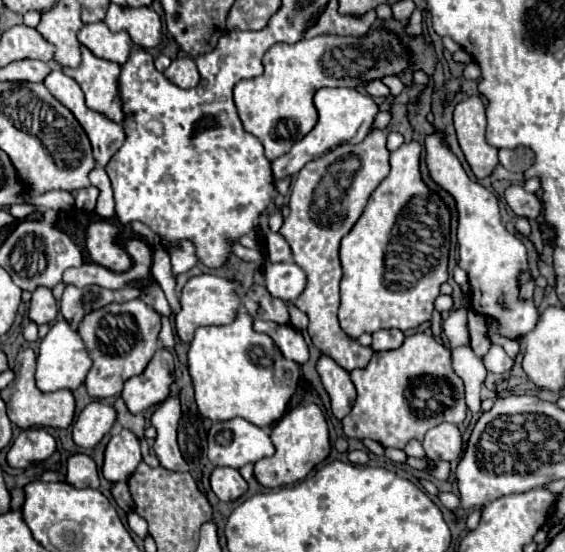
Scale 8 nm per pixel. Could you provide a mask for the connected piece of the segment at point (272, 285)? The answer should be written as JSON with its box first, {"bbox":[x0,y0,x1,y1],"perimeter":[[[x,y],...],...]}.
{"bbox":[265,263,305,301],"perimeter":[[[265,263],[265,287],[283,301],[295,301],[305,287],[305,273],[295,263]]]}

